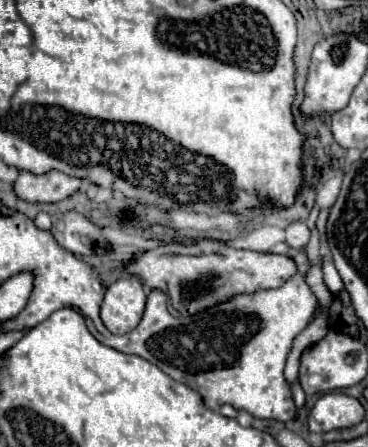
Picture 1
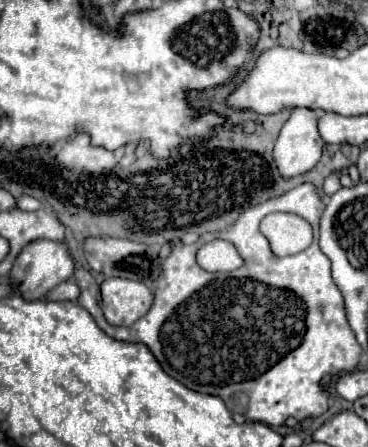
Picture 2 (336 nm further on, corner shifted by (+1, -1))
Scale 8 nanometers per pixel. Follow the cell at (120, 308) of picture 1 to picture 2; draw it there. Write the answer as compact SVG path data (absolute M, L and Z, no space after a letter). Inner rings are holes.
M107 278L101 284L101 308L105 320L113 326L133 326L149 312L153 292L137 280Z

